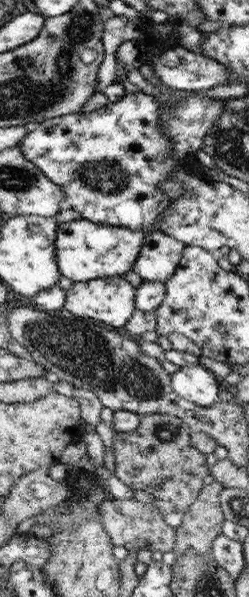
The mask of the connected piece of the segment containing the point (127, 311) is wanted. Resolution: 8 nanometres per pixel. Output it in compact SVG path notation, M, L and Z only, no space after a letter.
M124 277L96 278L76 282L67 290L65 309L80 318L92 318L113 328L122 328L134 316L134 292L136 288Z

